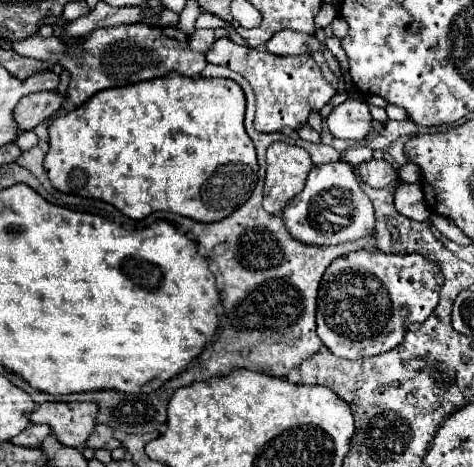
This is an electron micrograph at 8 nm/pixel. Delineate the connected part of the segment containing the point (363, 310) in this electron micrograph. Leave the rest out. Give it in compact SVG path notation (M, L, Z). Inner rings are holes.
M380 249L352 251L350 255L334 259L322 275L316 333L320 341L342 359L362 359L386 353L404 341L408 329L432 315L442 285L442 271L424 255L392 255Z

